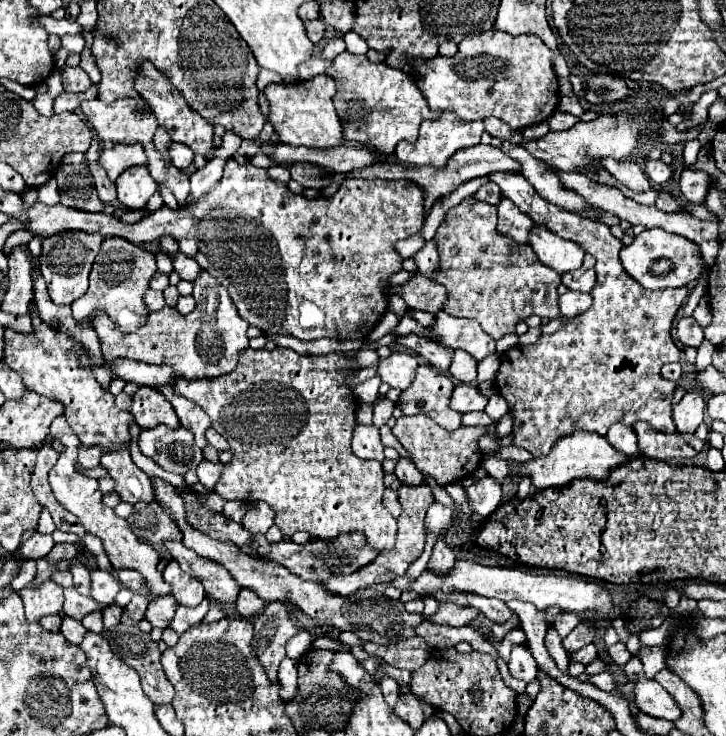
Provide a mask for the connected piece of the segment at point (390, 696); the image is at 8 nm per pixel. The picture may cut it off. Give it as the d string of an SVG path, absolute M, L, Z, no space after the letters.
M384 676L384 678L380 680L380 688L382 688L384 700L386 700L390 706L394 706L396 700L398 700L398 694L400 694L398 682L396 682L394 678L390 678L390 676Z

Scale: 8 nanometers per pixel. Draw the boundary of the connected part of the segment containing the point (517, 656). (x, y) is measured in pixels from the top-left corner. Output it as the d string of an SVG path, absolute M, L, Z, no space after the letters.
M516 644L514 646L512 656L510 656L510 662L508 662L508 668L510 668L510 674L514 678L524 680L526 684L530 684L536 678L536 674L538 674L536 660L530 654L528 646L524 646L524 644Z

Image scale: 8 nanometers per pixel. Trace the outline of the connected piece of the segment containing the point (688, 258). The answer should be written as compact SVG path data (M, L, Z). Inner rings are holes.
M658 228L644 230L642 234L638 234L634 238L634 242L630 246L622 248L620 262L636 282L640 282L644 288L650 288L650 290L686 286L686 284L702 278L708 268L706 262L702 260L700 248L694 242L690 242L678 234L668 234Z

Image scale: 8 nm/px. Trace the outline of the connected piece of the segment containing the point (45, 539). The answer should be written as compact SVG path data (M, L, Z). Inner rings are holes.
M36 532L30 540L26 540L22 544L22 554L30 560L36 560L36 558L44 558L54 546L54 540L50 534L40 534Z

